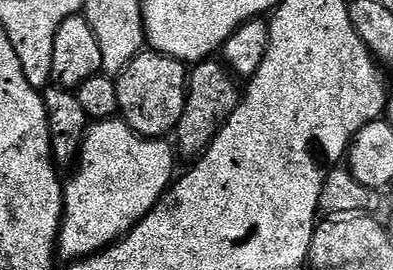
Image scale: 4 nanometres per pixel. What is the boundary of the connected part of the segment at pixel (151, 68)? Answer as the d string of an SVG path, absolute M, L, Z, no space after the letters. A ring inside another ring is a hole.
M151 48L138 53L116 78L119 117L142 138L167 139L182 117L188 72L185 63L169 54L160 54Z

